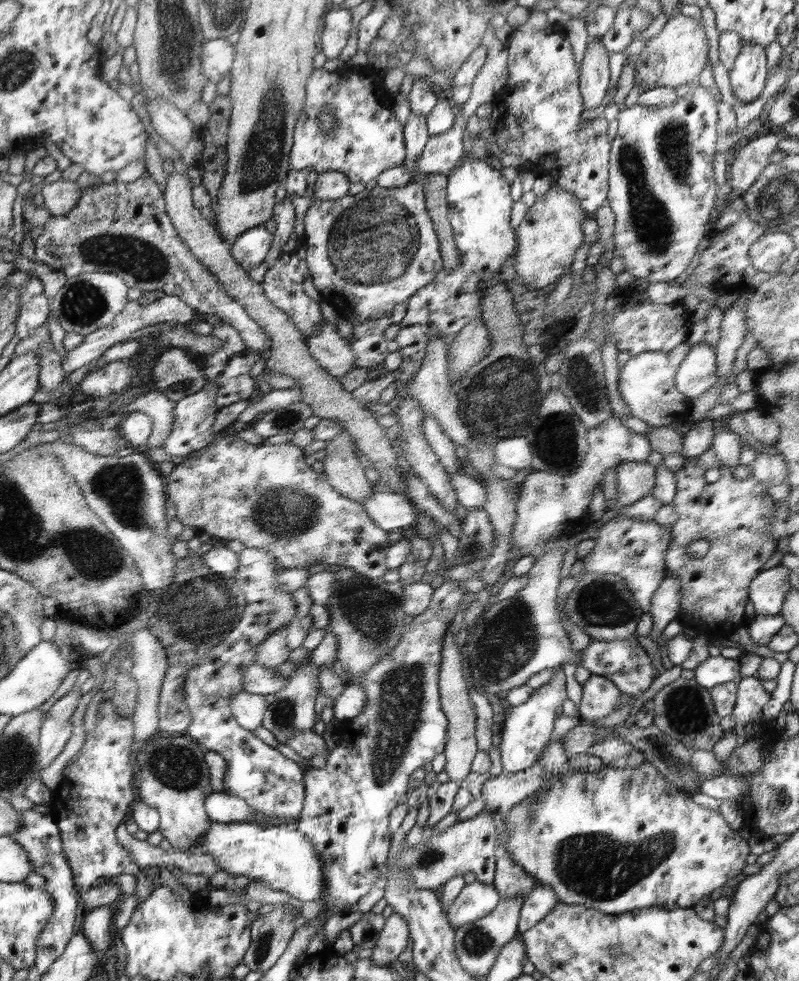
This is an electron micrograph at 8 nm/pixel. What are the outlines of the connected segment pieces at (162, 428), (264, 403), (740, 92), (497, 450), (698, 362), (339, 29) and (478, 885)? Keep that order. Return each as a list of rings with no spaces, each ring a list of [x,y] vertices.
[[[152,390],[140,395],[131,405],[128,405],[126,414],[143,412],[152,417],[152,432],[148,439],[147,447],[162,447],[170,434],[175,416],[175,402],[162,390]]]
[[[300,387],[273,389],[270,393],[263,395],[262,399],[254,403],[254,405],[248,405],[248,407],[239,414],[238,419],[240,422],[251,424],[251,421],[256,418],[256,414],[260,414],[260,412],[267,413],[278,408],[286,408],[293,402],[300,402],[301,400]]]
[[[751,43],[742,44],[740,53],[729,69],[731,88],[738,104],[754,102],[764,90],[770,75],[766,59],[764,47]]]
[[[523,436],[500,438],[491,451],[499,465],[508,466],[517,471],[528,469],[534,458],[527,438]]]
[[[706,343],[691,346],[675,376],[676,388],[688,400],[702,396],[720,379],[715,350]]]
[[[334,6],[324,18],[326,29],[323,31],[323,52],[327,59],[338,59],[348,43],[352,24],[351,10]]]
[[[478,880],[466,883],[454,902],[449,904],[446,912],[448,922],[454,930],[468,926],[488,916],[500,901],[500,895],[493,884],[484,884]]]

